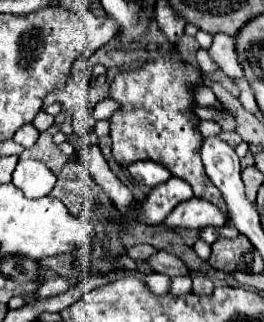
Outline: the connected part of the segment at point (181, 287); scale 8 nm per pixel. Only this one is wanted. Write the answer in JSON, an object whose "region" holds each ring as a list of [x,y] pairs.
{"region":[[[189,275],[171,279],[171,293],[173,295],[183,295],[183,293],[189,293],[189,291],[191,291],[191,277]]]}

